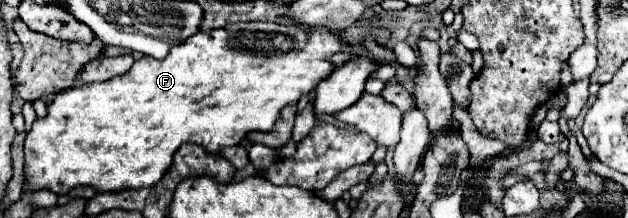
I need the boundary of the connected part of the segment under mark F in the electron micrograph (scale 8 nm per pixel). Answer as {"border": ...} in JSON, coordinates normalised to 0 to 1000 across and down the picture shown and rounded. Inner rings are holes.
{"border":[[[400,96],[400,106],[371,106],[352,133],[339,133],[339,142],[323,142],[323,151],[311,151],[307,170],[301,170],[301,188],[291,188],[288,206],[279,206],[275,225],[269,225],[263,271],[247,271],[247,261],[228,261],[221,280],[215,280],[215,298],[205,317],[205,335],[193,344],[193,353],[180,353],[174,372],[164,381],[142,381],[142,390],[123,390],[116,408],[104,408],[100,427],[91,427],[84,472],[78,482],[78,518],[68,546],[59,546],[49,583],[49,601],[43,610],[40,638],[40,867],[78,867],[91,894],[107,894],[113,867],[119,858],[148,858],[154,885],[170,885],[170,876],[193,876],[193,867],[225,867],[225,858],[244,858],[260,794],[269,775],[272,739],[275,739],[275,702],[291,665],[291,656],[311,656],[311,665],[323,665],[330,693],[352,693],[355,674],[368,674],[377,665],[396,601],[428,601],[435,592],[444,509],[454,482],[470,482],[476,463],[479,436],[489,436],[495,408],[502,408],[502,390],[524,353],[527,326],[533,317],[524,289],[524,261],[543,225],[549,225],[553,206],[546,188],[540,188],[540,170],[533,151],[527,151],[524,133],[508,133],[498,124],[498,142],[486,151],[482,133],[473,124],[454,124],[454,115],[441,115],[441,106],[419,106],[419,96]]]}

